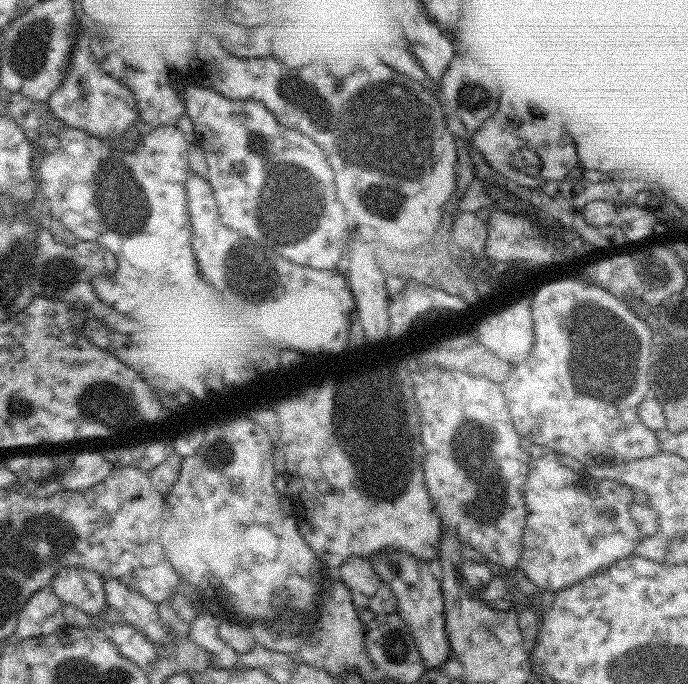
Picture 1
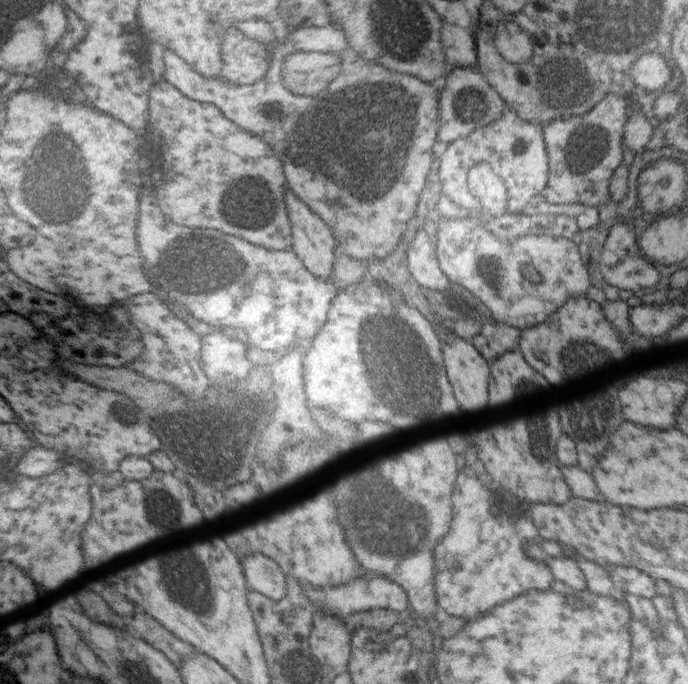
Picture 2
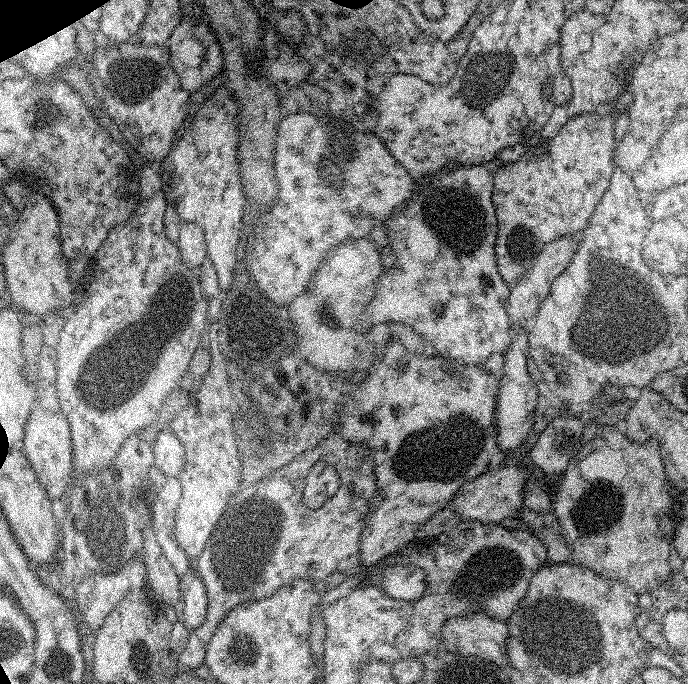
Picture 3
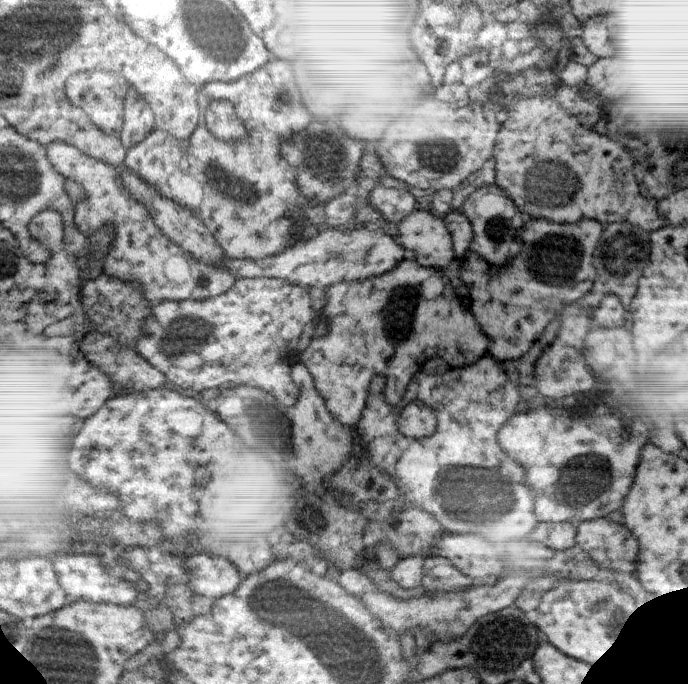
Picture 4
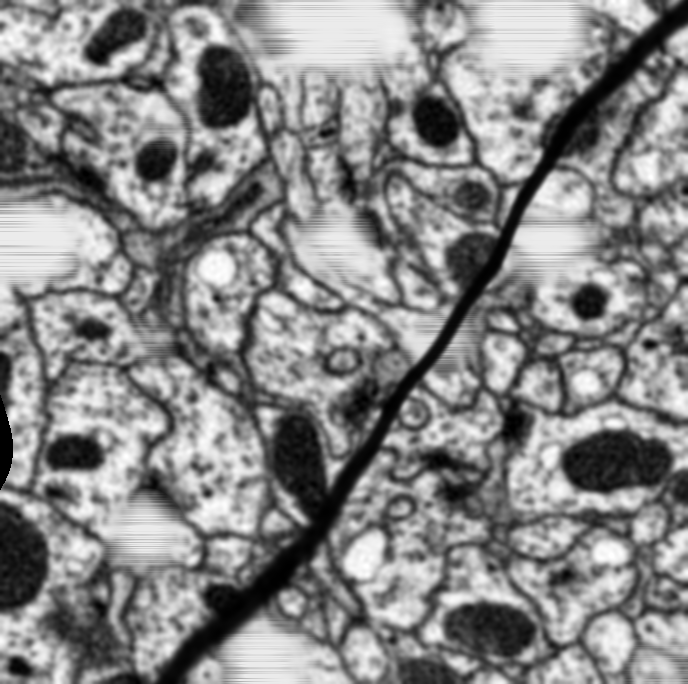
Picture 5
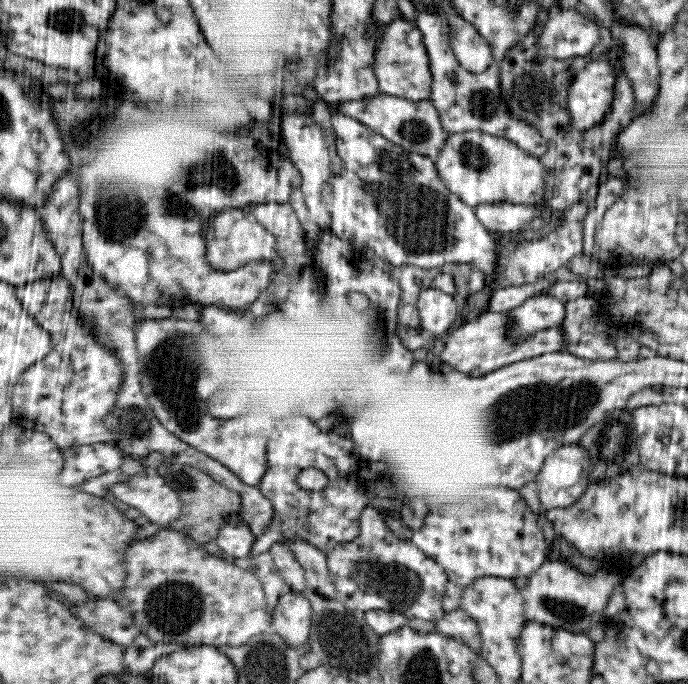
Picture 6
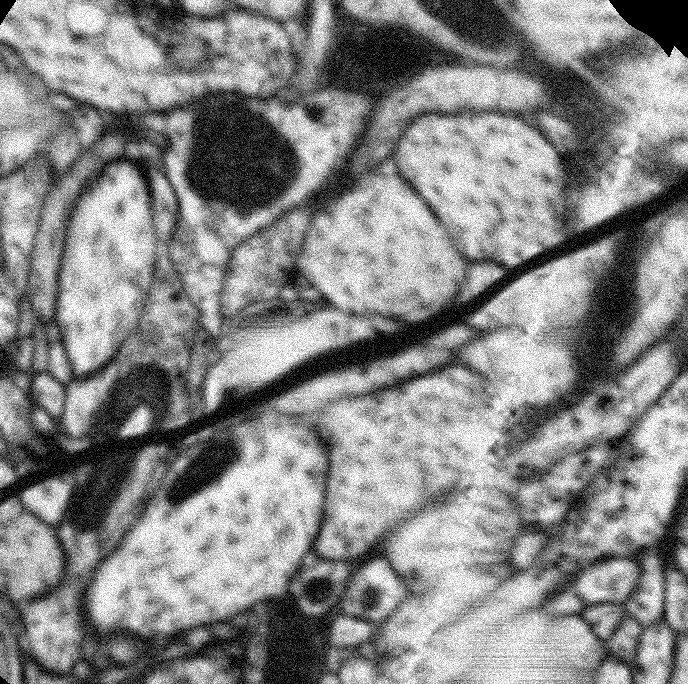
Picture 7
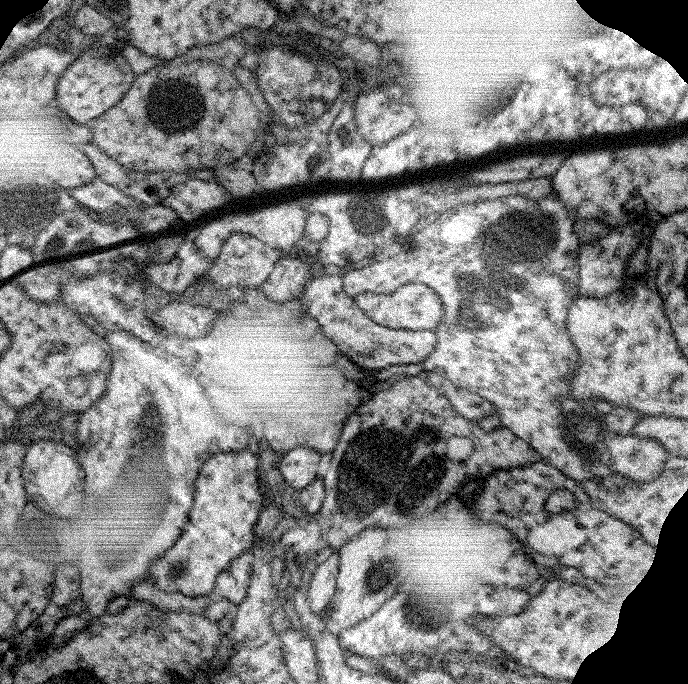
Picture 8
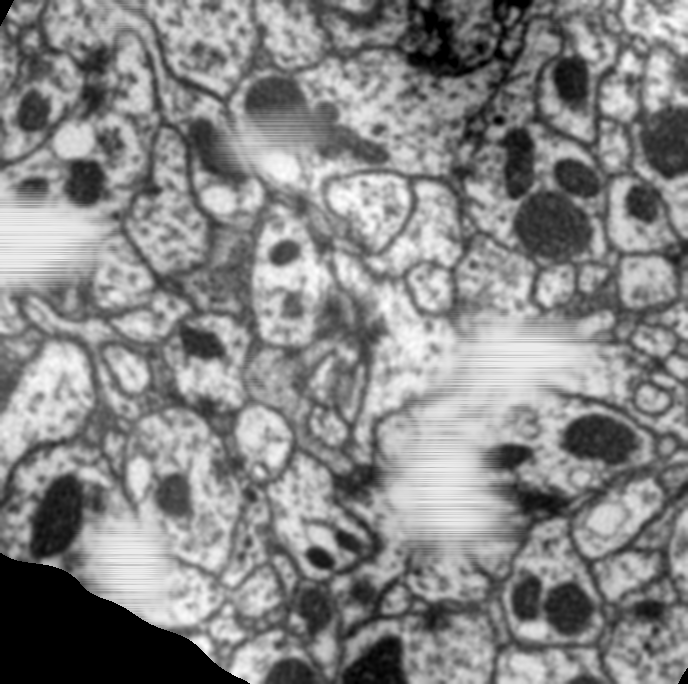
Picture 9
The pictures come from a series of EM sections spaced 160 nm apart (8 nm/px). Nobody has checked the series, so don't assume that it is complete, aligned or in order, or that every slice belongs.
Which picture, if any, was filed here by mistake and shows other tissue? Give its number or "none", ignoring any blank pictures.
7

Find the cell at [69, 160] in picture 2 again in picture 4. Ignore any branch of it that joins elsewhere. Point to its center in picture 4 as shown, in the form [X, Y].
[37, 308]

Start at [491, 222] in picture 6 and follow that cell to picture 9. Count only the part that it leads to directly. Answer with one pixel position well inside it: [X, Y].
[646, 282]

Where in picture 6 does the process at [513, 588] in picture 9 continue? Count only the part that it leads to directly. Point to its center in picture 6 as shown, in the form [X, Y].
[559, 596]

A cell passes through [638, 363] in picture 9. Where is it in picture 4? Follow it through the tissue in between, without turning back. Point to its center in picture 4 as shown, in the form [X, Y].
[460, 226]

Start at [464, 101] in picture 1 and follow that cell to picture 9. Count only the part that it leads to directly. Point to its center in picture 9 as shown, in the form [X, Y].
[636, 221]

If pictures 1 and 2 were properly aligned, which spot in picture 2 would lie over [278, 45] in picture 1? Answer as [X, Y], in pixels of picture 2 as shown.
[233, 58]

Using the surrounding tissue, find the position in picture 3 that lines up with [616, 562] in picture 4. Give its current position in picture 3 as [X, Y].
[173, 677]

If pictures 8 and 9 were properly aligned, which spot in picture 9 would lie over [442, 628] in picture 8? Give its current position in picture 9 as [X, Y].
[686, 117]

